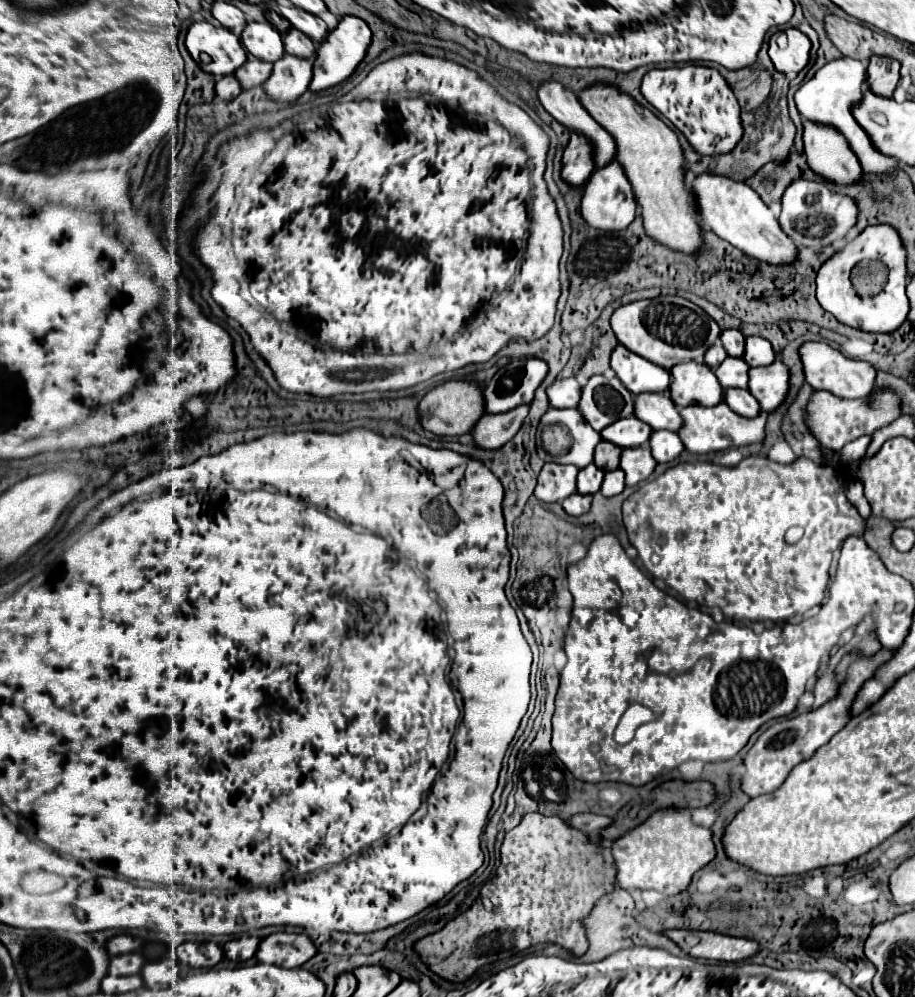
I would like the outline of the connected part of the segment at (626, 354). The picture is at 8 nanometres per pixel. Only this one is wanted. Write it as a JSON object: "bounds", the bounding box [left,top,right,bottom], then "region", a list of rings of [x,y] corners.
{"bounds":[612,345,670,393],"region":[[[618,345],[612,353],[612,369],[616,371],[622,385],[634,393],[664,393],[670,387],[670,371],[650,363],[644,357]]]}

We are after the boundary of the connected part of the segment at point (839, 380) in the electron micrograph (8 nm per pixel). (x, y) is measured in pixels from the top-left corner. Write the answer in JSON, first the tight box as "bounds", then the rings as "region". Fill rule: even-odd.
{"bounds":[800,343,876,399],"region":[[[804,343],[800,347],[800,357],[804,363],[806,381],[818,391],[826,389],[828,393],[842,397],[842,399],[864,399],[874,389],[876,369],[866,361],[856,361],[856,359],[844,357],[838,349],[830,347],[828,343]]]}

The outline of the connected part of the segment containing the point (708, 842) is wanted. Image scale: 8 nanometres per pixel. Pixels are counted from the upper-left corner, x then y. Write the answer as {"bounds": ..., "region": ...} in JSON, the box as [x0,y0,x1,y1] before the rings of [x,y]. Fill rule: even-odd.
{"bounds":[610,809,716,895],"region":[[[658,809],[644,823],[626,831],[610,847],[616,883],[622,889],[654,889],[662,895],[676,895],[690,885],[692,875],[716,855],[712,831],[694,825],[688,809]]]}

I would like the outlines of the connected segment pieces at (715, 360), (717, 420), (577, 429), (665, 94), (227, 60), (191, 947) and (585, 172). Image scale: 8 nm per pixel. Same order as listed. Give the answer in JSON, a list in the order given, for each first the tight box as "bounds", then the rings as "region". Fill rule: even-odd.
[{"bounds":[706,343,728,369],"region":[[[716,343],[716,345],[712,345],[712,347],[706,351],[706,365],[708,365],[710,369],[716,369],[726,357],[728,357],[728,355],[726,355],[722,343]]]},{"bounds":[678,403,766,453],"region":[[[720,403],[716,407],[684,407],[680,409],[680,415],[684,419],[682,429],[678,431],[684,447],[690,453],[716,453],[716,451],[724,451],[730,447],[744,447],[744,445],[754,445],[754,443],[762,443],[766,439],[766,413],[760,413],[754,419],[746,419],[738,413],[734,413],[726,403]]]},{"bounds":[538,409,600,467],"region":[[[550,409],[542,421],[540,421],[540,433],[546,425],[552,423],[562,423],[570,429],[572,435],[572,447],[568,453],[564,453],[562,457],[554,457],[550,453],[546,453],[542,449],[542,445],[538,445],[538,453],[540,457],[544,457],[546,461],[556,461],[556,463],[572,463],[576,467],[586,467],[592,463],[594,457],[594,447],[600,443],[600,433],[594,431],[590,427],[590,423],[586,423],[586,419],[582,419],[582,413],[578,409]]]},{"bounds":[640,65,744,157],"region":[[[702,65],[670,67],[664,71],[666,69],[652,69],[642,77],[640,91],[646,101],[680,129],[700,155],[716,157],[730,153],[742,139],[744,125],[740,119],[740,103],[726,79],[716,69]]]},{"bounds":[186,21,246,79],"region":[[[206,21],[194,23],[188,29],[186,49],[190,51],[194,61],[198,61],[198,65],[216,79],[232,75],[246,61],[246,49],[240,39],[232,31],[224,27],[214,27]],[[200,53],[208,53],[212,57],[212,63],[200,63]]]},{"bounds":[176,943,222,969],"region":[[[182,943],[176,947],[178,961],[196,967],[196,969],[212,969],[222,959],[222,947],[216,943]]]},{"bounds":[562,135,594,187],"region":[[[570,135],[570,143],[562,157],[562,181],[572,187],[584,187],[588,177],[594,173],[594,159],[590,143],[582,135]]]}]

